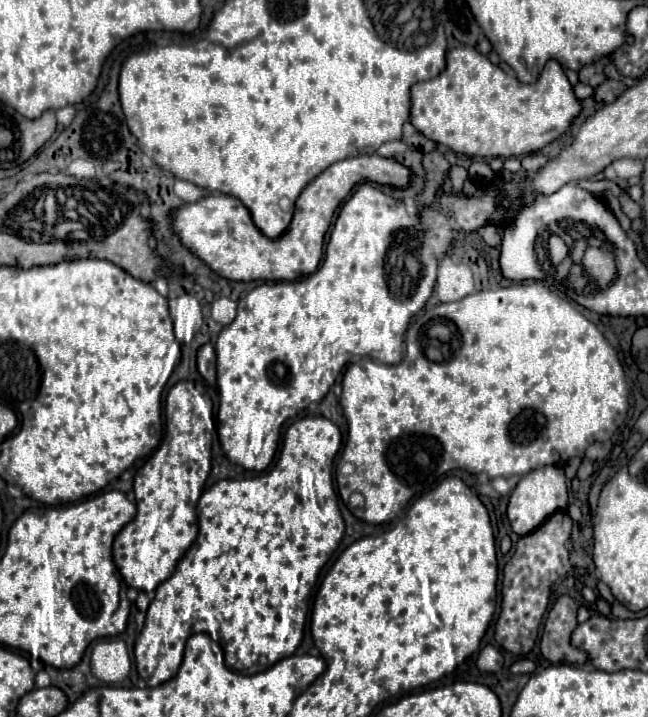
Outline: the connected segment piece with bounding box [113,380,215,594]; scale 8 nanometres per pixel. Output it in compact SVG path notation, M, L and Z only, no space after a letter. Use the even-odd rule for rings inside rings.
M185 380L169 390L165 400L165 424L161 446L135 474L137 516L113 542L113 562L125 584L147 594L173 574L175 564L195 542L199 530L195 504L211 470L211 434L215 428L213 404L202 383Z

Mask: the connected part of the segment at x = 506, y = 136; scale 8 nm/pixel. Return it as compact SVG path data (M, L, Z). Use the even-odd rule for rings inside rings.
M457 46L447 50L447 66L445 70L425 82L417 82L411 86L411 116L409 122L429 140L451 148L453 152L467 156L525 156L541 150L551 140L559 138L571 124L571 120L581 112L581 104L573 94L573 86L569 84L561 64L557 60L549 60L533 84L523 84L517 78L505 74L499 66L491 64L487 56L477 52L475 48Z

